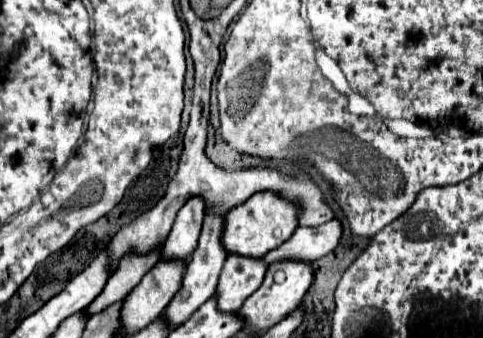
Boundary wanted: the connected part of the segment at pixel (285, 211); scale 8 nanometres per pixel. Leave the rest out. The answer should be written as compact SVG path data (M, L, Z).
M271 190L255 192L241 206L235 206L233 210L227 212L223 246L227 252L263 258L269 250L281 246L283 242L287 242L287 238L291 238L291 234L299 226L299 216L301 216L301 206L293 200L287 200L279 192L271 192Z

